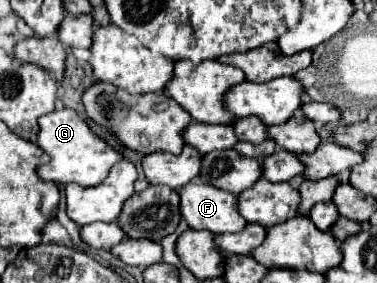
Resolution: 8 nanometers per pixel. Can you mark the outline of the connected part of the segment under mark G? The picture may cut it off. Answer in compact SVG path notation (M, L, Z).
M69 108L55 110L39 118L37 144L51 158L49 164L45 164L43 168L37 168L37 176L45 182L55 182L55 184L75 182L81 186L97 186L99 182L105 180L111 166L121 160L121 156L109 144L99 140L91 132L91 128L77 116L77 112Z

